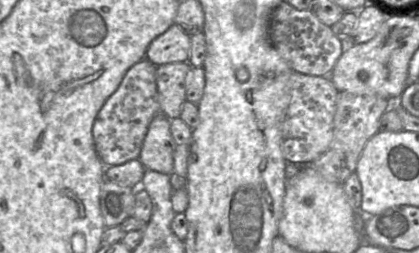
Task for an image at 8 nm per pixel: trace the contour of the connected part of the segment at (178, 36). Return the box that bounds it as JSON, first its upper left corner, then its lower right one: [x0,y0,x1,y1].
[145,23,191,66]

